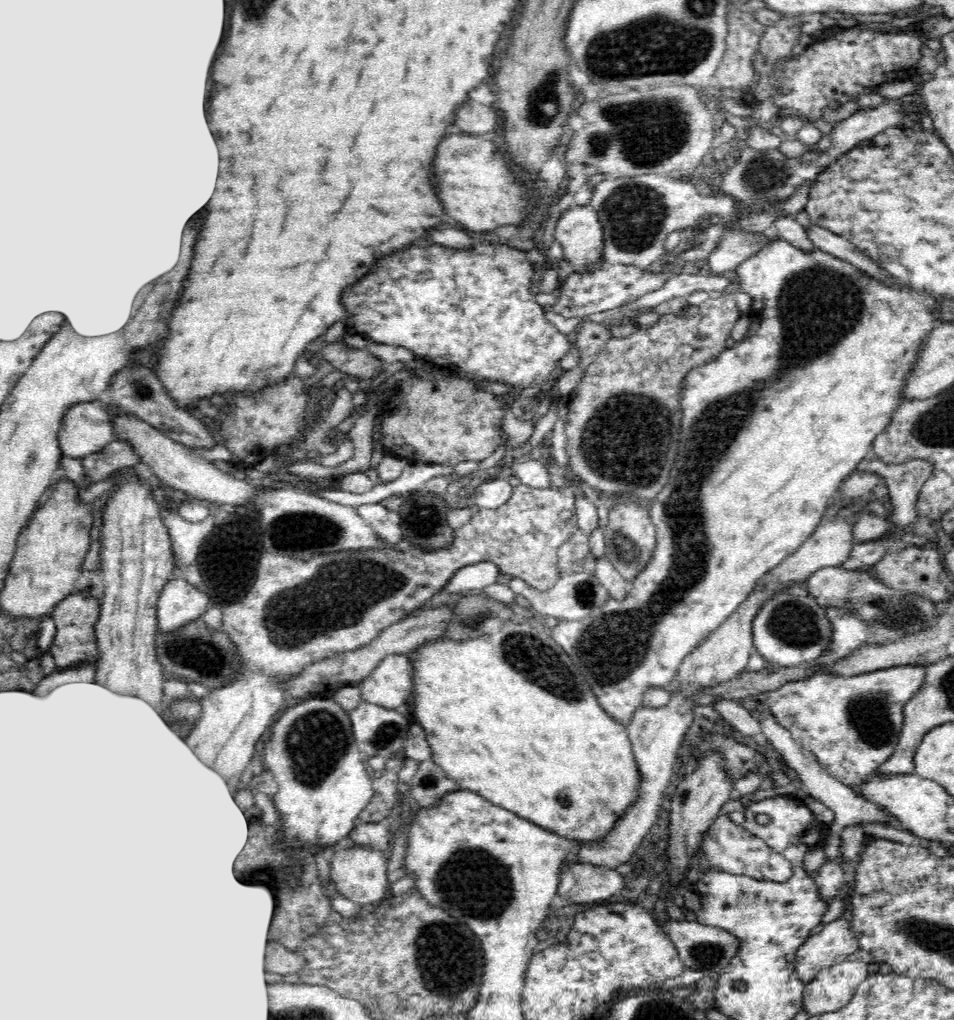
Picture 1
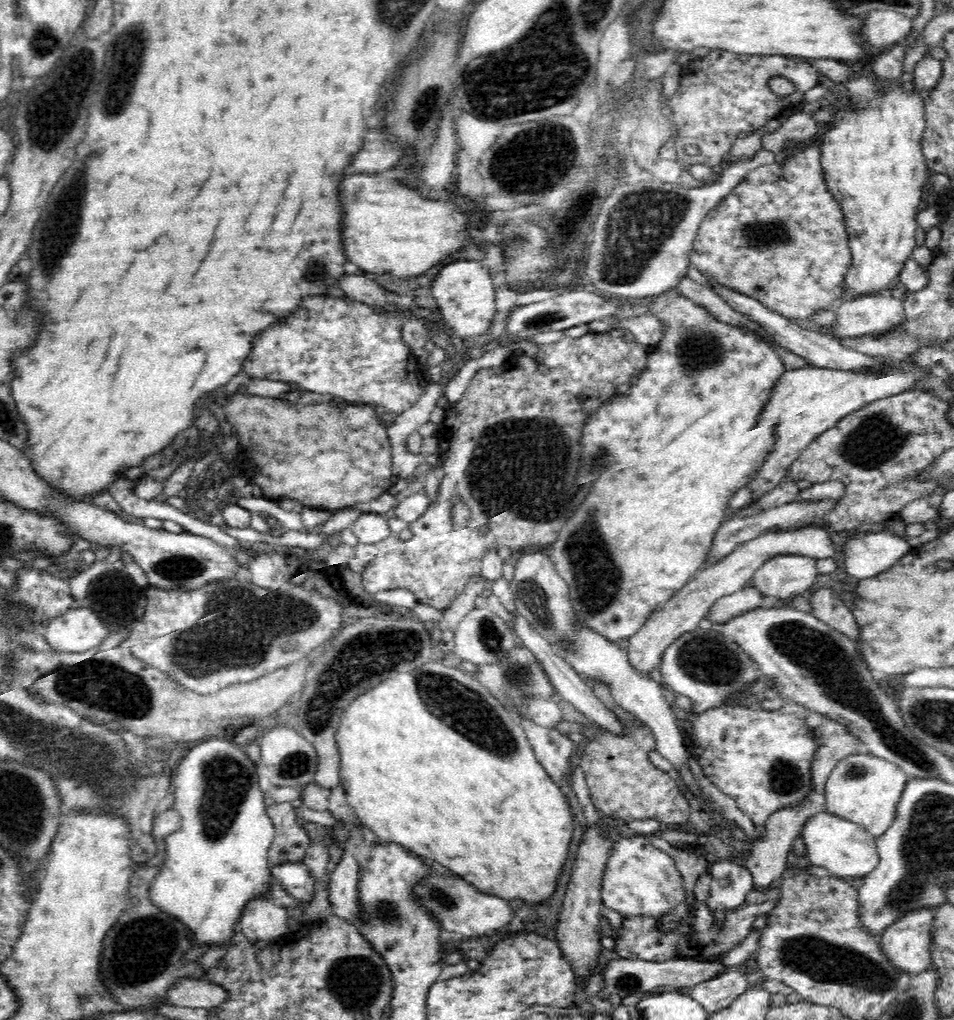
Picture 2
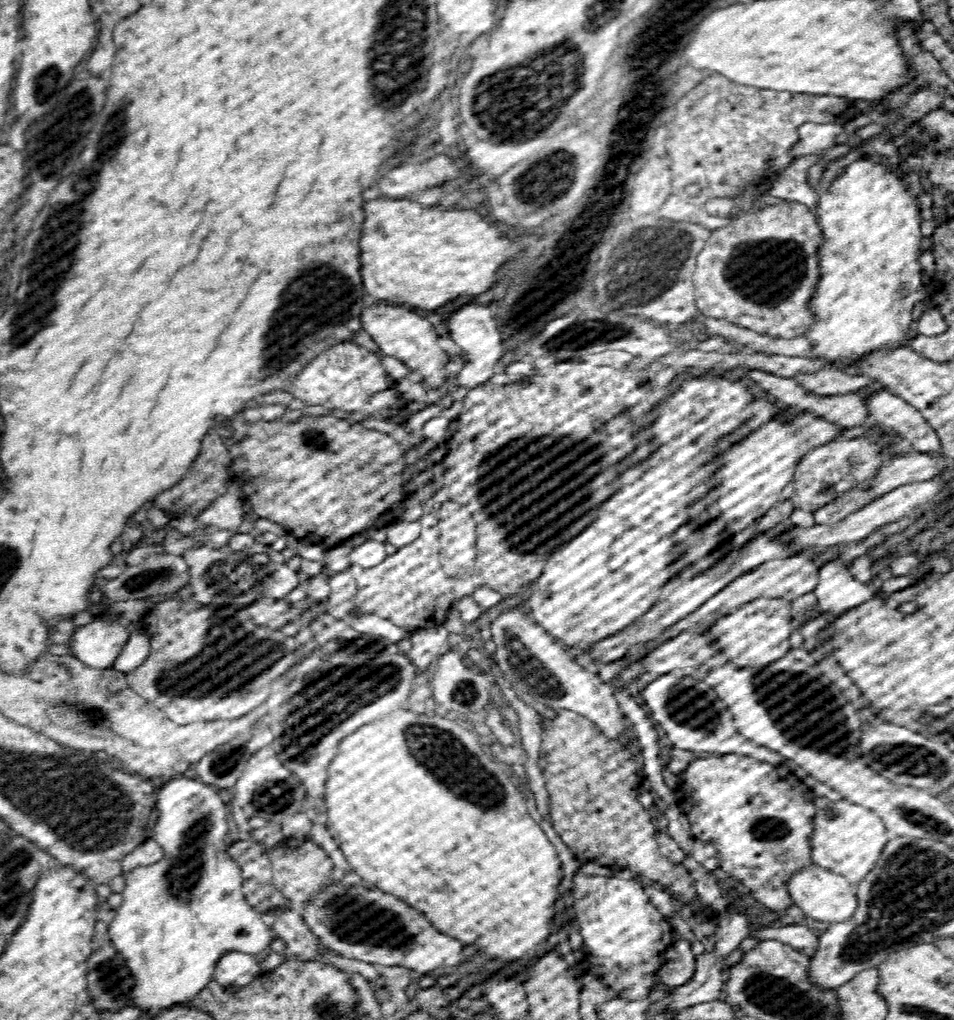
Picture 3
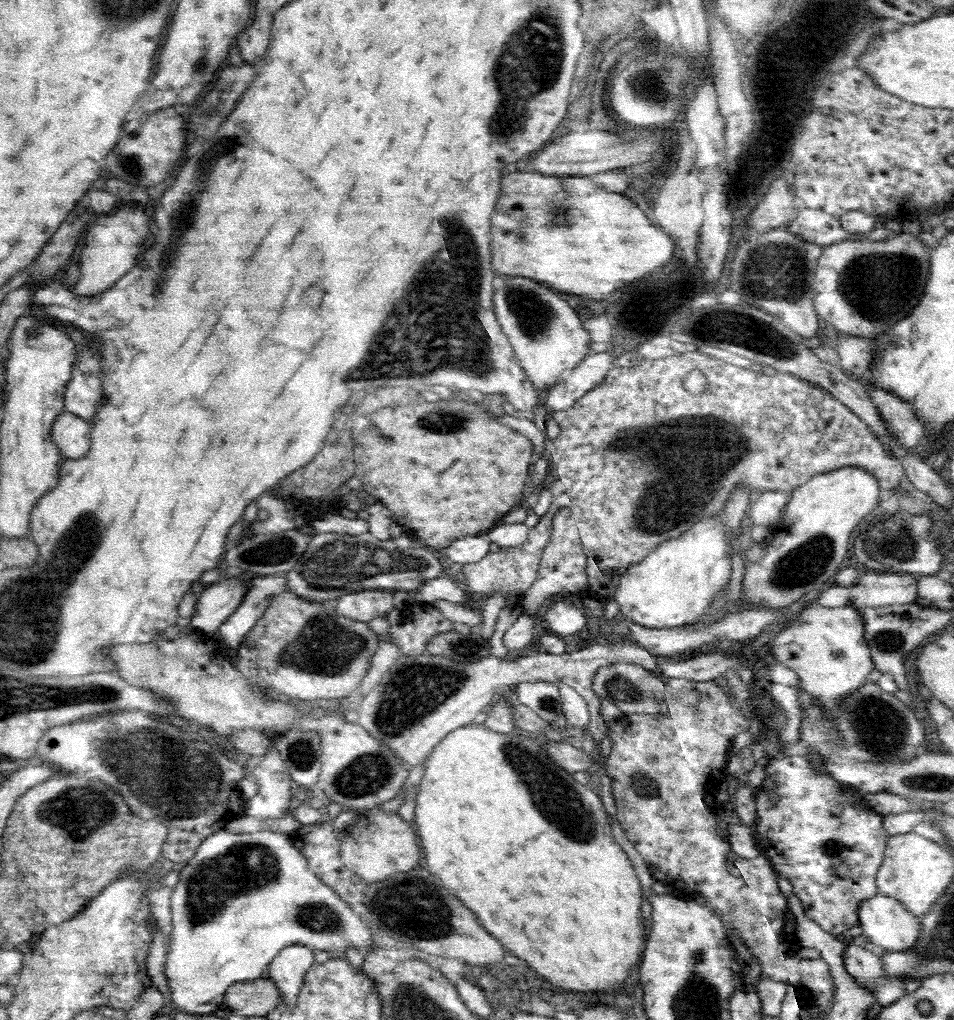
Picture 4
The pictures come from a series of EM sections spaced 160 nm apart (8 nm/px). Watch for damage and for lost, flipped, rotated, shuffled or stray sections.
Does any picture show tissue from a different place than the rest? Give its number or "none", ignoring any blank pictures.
none

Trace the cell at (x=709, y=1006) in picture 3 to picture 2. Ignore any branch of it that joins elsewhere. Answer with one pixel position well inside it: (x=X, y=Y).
(x=622, y=977)

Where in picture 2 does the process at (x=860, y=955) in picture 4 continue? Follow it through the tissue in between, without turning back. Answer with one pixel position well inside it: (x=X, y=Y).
(x=699, y=938)

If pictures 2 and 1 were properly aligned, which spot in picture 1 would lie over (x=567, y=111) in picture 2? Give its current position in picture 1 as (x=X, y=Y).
(x=687, y=74)

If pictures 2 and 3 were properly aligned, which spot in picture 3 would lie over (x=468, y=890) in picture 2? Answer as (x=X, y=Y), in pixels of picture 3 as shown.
(x=442, y=925)

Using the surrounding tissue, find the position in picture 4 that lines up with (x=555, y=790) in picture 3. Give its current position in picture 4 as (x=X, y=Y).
(x=636, y=805)

